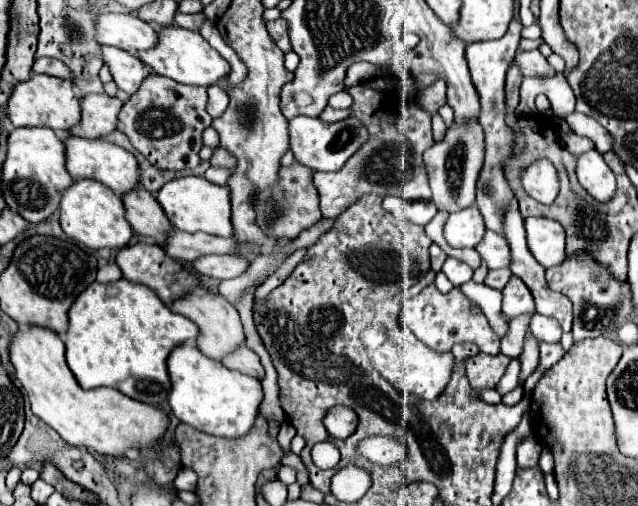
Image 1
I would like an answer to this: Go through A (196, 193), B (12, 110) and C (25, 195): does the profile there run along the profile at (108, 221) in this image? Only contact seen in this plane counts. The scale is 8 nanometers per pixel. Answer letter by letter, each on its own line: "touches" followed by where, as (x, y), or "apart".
A: apart
B: apart
C: touches (61, 195)

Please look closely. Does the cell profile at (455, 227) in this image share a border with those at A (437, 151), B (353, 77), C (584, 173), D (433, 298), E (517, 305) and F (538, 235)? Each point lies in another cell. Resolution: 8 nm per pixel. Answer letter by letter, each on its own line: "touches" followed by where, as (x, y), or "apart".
A: touches (462, 208)
B: apart
C: apart
D: apart
E: apart
F: apart

